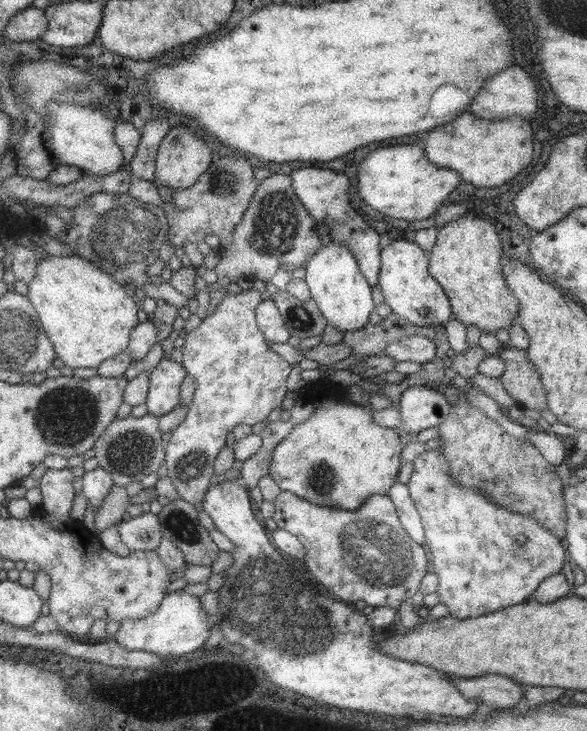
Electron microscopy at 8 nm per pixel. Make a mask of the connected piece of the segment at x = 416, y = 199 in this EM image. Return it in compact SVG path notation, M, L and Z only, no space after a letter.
M398 144L370 152L360 164L358 178L360 194L366 204L388 216L412 221L436 214L450 192L454 192L454 188L462 182L462 178L454 170L432 164L426 158L424 150L414 144Z

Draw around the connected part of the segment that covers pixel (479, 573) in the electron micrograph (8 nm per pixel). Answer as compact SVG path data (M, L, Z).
M428 448L418 454L413 463L413 473L407 485L421 516L426 542L431 548L431 562L440 582L437 590L440 603L450 610L450 617L482 617L488 612L522 604L534 595L546 577L562 570L567 553L562 547L561 538L545 529L535 518L495 505L480 489L465 489L453 479L449 462L436 449Z

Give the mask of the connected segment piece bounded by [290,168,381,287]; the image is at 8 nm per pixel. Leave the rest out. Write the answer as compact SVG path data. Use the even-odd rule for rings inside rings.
M298 168L290 174L290 179L292 179L292 187L297 197L312 218L328 227L332 240L348 246L348 250L354 254L368 284L379 287L381 248L378 240L380 240L380 234L374 228L370 228L366 220L352 208L350 196L348 196L350 180L344 174L338 174L334 170L322 170L322 168Z

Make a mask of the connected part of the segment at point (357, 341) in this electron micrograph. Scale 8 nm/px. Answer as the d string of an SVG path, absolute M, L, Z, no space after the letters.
M392 313L377 324L368 323L360 330L348 331L342 341L352 347L353 354L364 358L384 354L391 342L396 342L405 336L421 334L436 341L445 325L418 326Z

